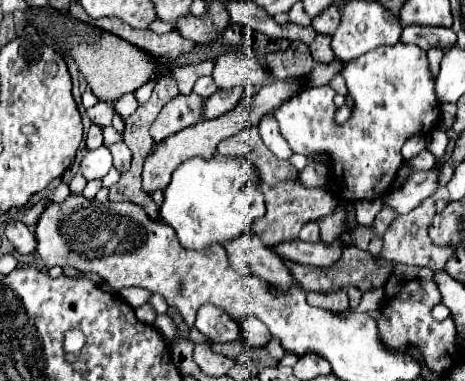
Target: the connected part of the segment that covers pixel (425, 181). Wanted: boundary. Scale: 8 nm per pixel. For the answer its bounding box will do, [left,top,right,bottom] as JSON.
[383,166,439,216]

